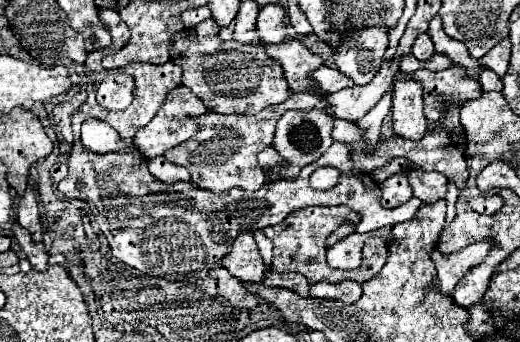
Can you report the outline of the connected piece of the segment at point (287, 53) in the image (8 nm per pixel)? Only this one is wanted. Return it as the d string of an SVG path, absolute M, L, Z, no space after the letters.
M288 41L280 45L266 45L266 53L272 61L280 63L284 69L284 77L292 91L310 91L318 93L310 73L322 65L322 57L310 53L302 43Z

